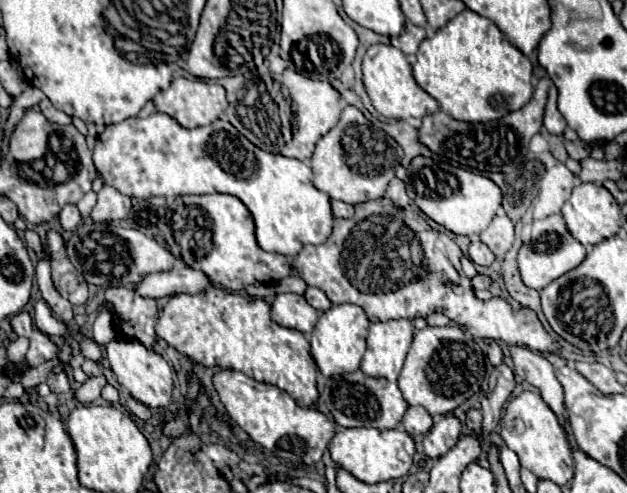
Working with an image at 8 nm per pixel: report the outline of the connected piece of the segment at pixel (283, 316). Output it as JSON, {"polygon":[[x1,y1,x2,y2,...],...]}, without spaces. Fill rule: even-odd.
{"polygon":[[282,293,276,295,272,303,272,319,282,327,310,333,318,321,318,311,312,309,302,295]]}

